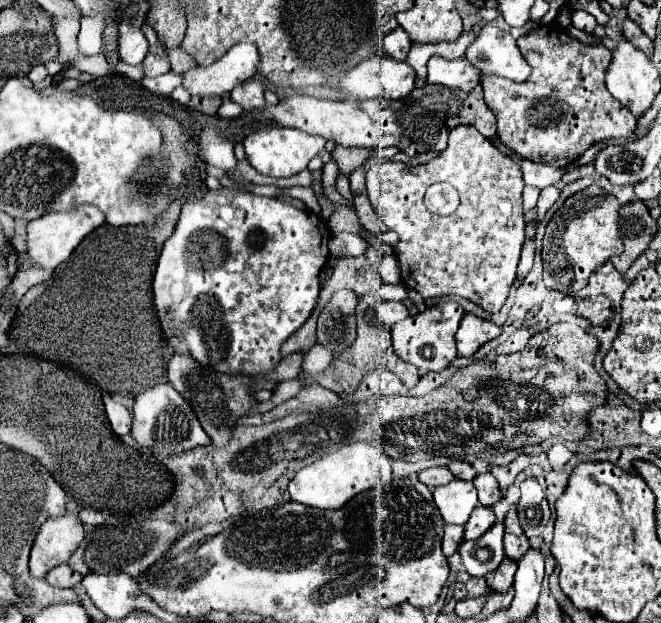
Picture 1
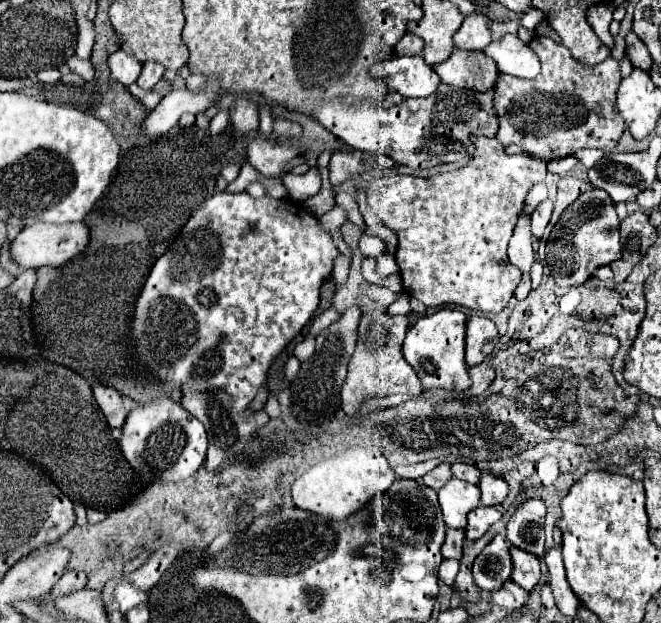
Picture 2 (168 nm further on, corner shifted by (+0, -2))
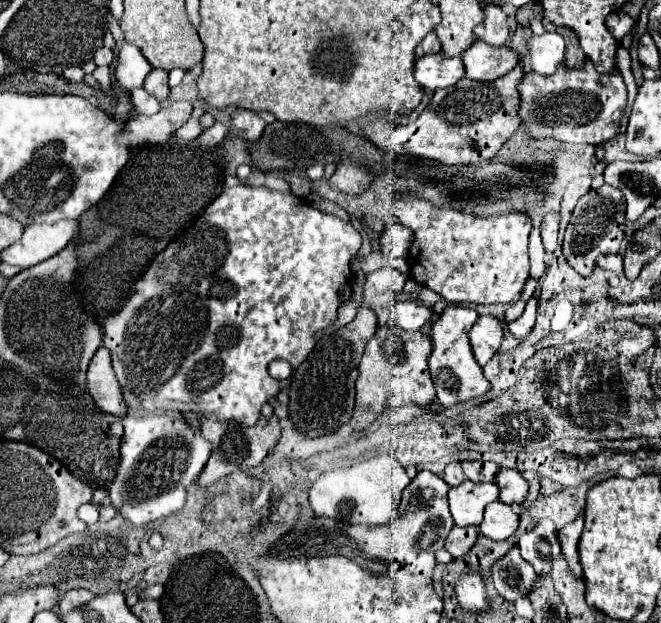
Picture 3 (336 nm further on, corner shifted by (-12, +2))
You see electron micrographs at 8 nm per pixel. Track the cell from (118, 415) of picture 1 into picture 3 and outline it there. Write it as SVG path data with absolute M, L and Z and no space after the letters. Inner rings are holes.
M100 347L88 367L88 389L96 405L110 415L126 417L128 405L122 397L120 383L110 363L110 353L106 347Z

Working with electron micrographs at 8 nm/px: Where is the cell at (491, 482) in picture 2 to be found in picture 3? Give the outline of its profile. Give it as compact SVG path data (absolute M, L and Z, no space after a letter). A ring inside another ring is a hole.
M500 469L496 483L500 487L500 501L506 505L520 505L526 499L528 483L514 469Z

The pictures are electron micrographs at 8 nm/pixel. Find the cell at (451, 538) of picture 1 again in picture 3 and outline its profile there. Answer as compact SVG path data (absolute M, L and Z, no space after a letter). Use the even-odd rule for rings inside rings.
M454 525L448 539L446 539L446 551L452 553L456 559L464 557L472 545L476 543L478 537L478 529L476 527L458 527Z

